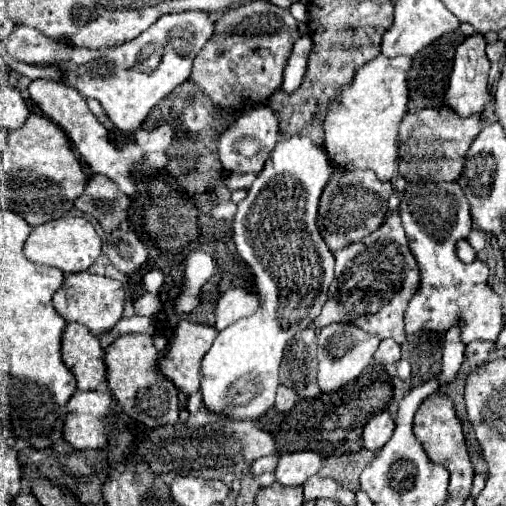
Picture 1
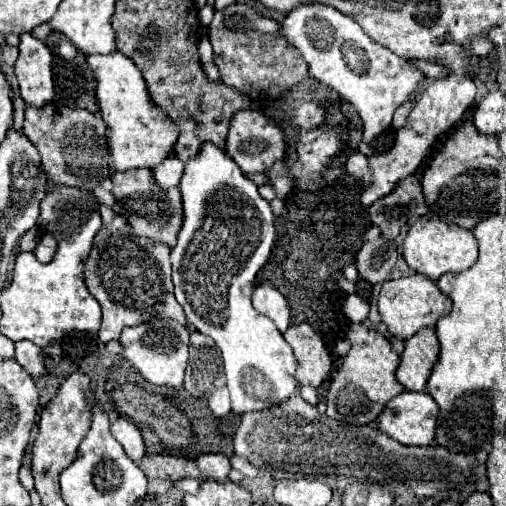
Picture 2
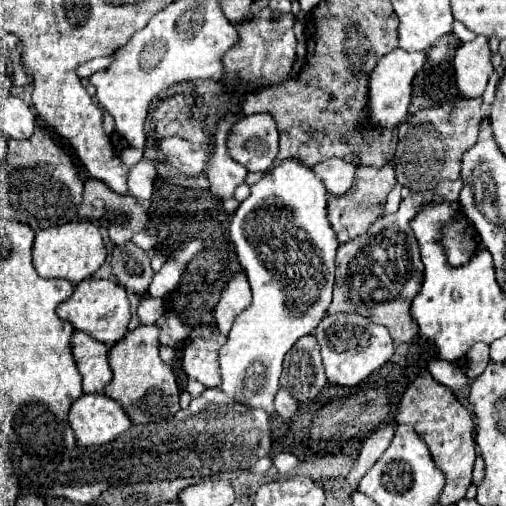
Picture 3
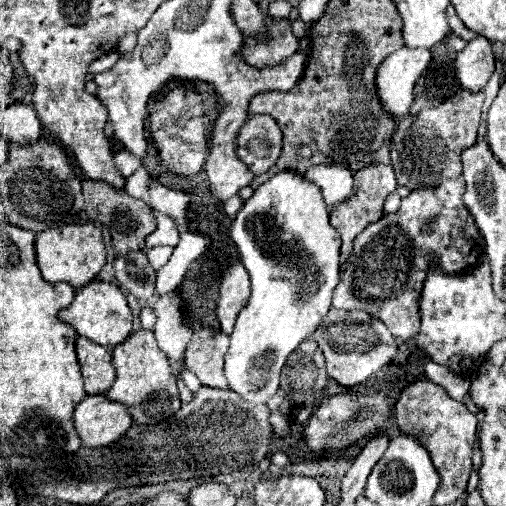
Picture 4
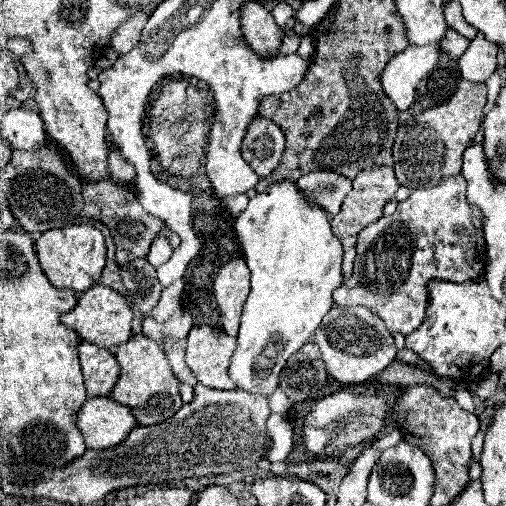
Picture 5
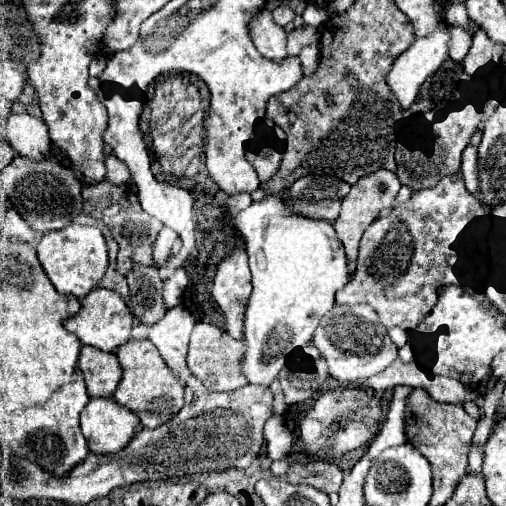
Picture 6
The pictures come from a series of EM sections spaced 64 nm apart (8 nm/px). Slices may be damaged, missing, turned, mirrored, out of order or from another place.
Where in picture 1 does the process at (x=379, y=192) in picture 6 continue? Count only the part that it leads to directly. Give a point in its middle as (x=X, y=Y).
(x=351, y=208)

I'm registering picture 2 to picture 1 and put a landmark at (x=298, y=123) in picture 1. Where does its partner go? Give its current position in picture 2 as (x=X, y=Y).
(x=207, y=123)

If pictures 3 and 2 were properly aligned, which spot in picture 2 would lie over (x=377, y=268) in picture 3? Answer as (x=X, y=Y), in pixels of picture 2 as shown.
(x=128, y=268)

